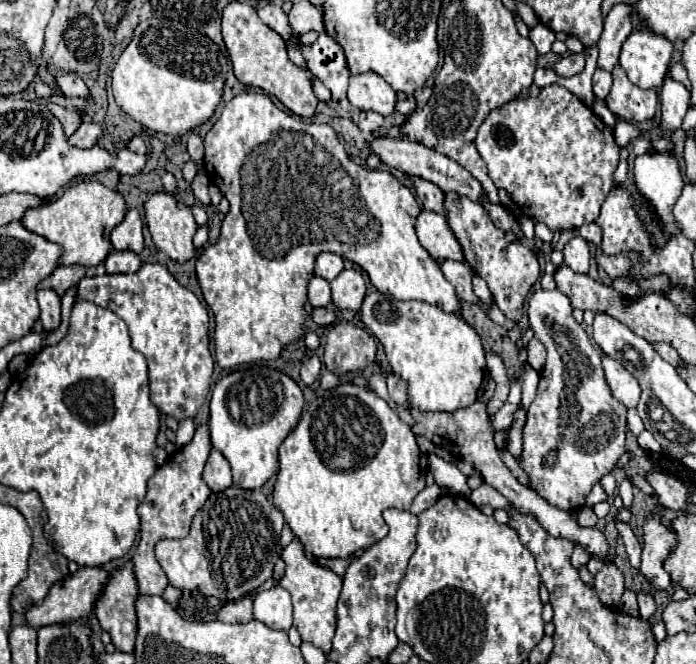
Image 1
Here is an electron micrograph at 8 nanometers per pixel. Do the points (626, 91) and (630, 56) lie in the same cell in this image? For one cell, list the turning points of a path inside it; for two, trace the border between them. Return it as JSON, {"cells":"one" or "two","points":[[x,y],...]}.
{"cells":"two","points":[[618,65],[621,65],[621,68],[627,73],[627,78],[633,84],[639,86],[639,88],[655,89],[659,92]]}

